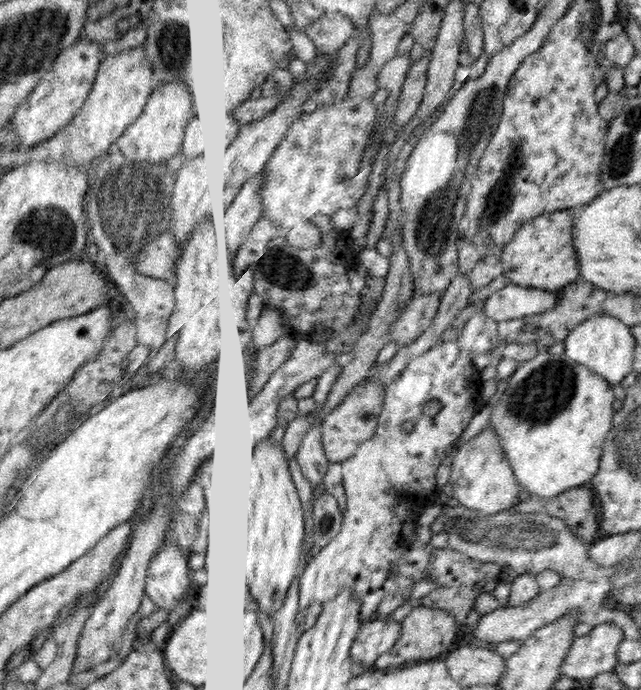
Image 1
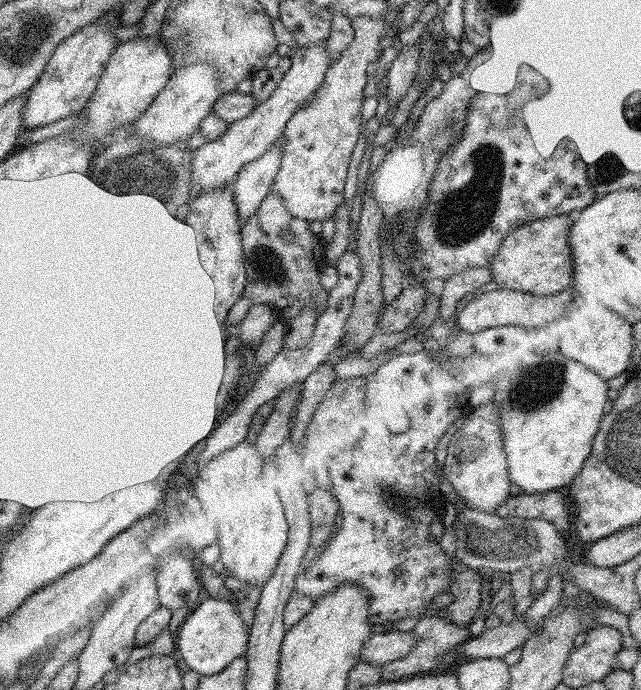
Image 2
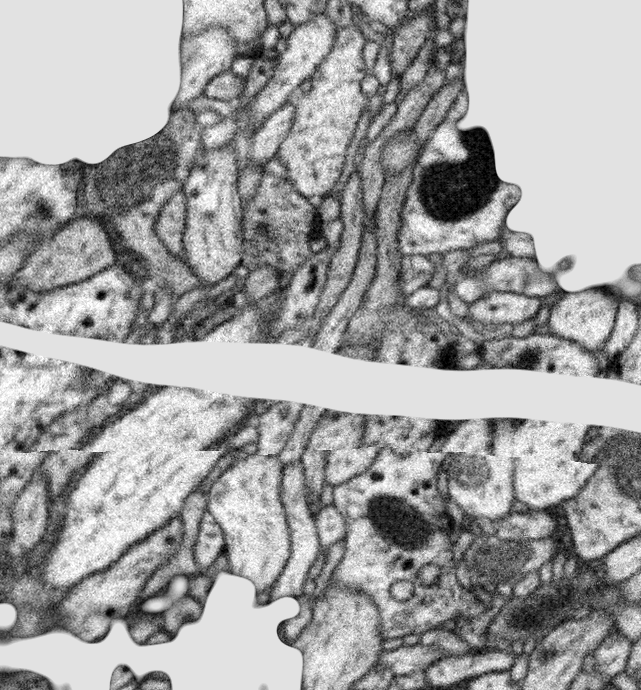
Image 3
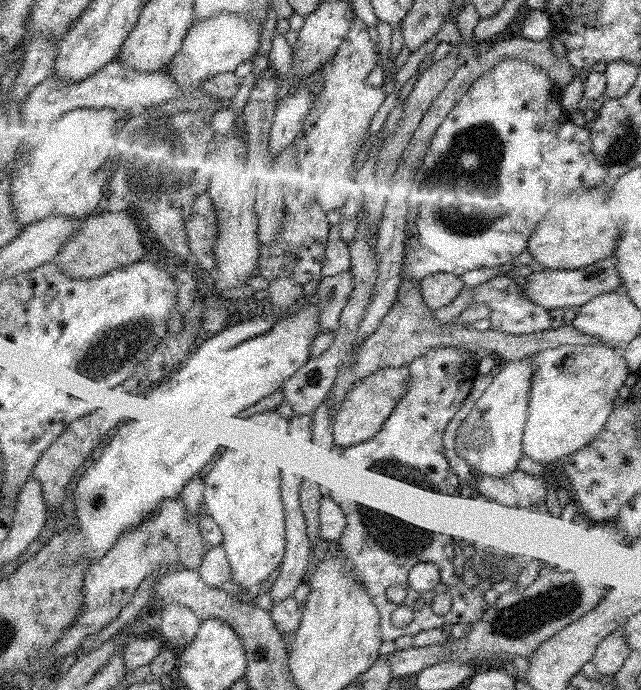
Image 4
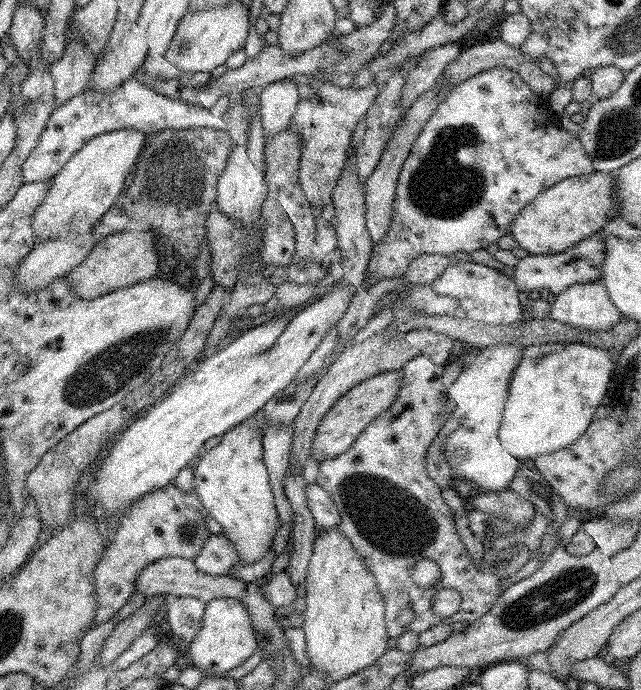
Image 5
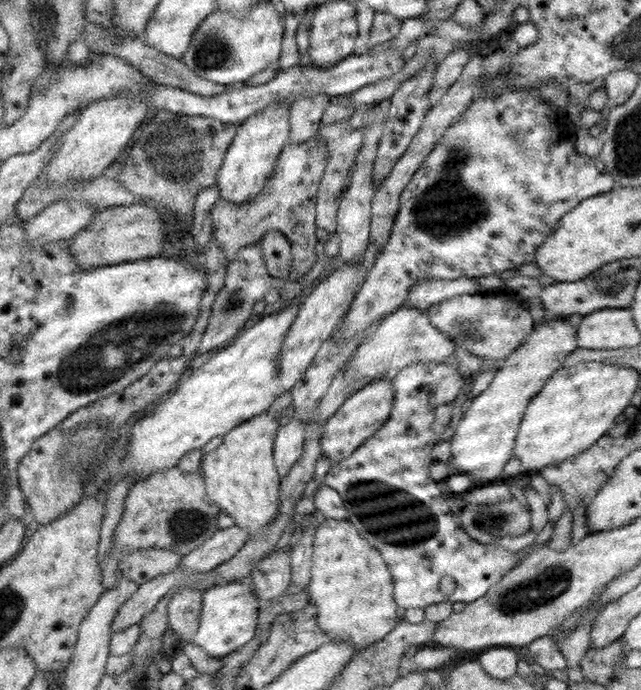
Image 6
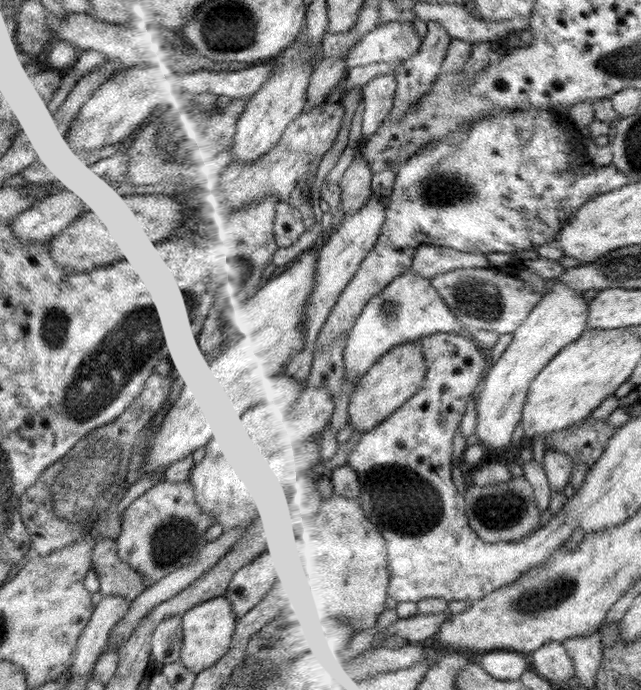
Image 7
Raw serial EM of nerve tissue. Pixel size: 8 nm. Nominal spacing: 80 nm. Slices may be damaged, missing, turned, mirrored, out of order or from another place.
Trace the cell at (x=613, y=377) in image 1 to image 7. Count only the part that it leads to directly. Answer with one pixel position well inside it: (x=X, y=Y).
(x=616, y=308)

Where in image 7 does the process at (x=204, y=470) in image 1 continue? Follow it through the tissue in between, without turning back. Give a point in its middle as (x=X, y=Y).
(x=227, y=481)

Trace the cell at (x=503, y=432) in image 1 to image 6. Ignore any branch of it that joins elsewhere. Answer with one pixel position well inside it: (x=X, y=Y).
(x=574, y=409)

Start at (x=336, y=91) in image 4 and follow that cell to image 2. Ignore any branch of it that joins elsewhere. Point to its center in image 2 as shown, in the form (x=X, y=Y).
(x=318, y=142)

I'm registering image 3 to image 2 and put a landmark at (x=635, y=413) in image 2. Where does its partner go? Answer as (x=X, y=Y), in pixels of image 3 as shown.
(x=614, y=438)

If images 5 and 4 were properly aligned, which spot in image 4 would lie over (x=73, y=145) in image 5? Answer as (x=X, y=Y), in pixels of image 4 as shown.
(x=48, y=122)

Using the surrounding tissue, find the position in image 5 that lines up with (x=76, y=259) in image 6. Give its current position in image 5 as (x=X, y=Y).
(x=86, y=282)

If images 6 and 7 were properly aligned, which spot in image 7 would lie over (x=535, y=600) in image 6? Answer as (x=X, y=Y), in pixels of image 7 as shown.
(x=541, y=605)

